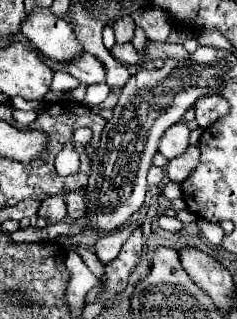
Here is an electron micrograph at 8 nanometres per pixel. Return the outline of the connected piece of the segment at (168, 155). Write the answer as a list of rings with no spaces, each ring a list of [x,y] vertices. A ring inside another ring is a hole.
[[[183,121],[171,125],[159,139],[159,153],[165,159],[173,159],[173,157],[179,157],[181,153],[185,153],[189,147],[189,131],[191,129]]]

